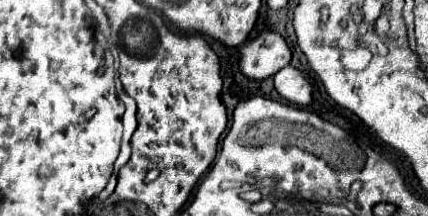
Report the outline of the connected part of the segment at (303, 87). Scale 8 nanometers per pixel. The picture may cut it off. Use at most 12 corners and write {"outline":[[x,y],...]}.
{"outline":[[294,66],[274,76],[284,100],[308,106],[312,86]]}

